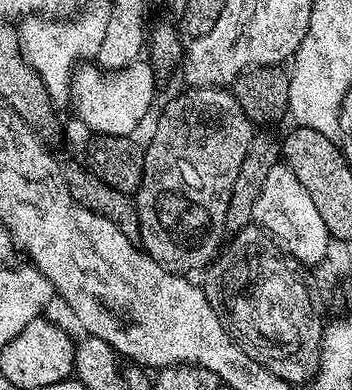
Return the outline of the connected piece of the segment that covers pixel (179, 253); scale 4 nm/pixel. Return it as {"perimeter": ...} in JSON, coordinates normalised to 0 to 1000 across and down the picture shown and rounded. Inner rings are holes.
{"perimeter":[[[526,231],[477,256],[449,295],[438,349],[409,377],[409,454],[386,492],[403,641],[457,685],[509,700],[571,697],[634,631],[659,474],[727,333],[662,231]]]}

